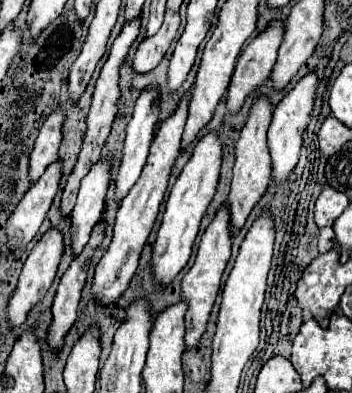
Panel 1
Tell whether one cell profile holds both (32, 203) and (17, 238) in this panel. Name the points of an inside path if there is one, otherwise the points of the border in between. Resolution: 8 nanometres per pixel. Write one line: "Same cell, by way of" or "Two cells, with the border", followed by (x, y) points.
Same cell, by way of (16, 231)

